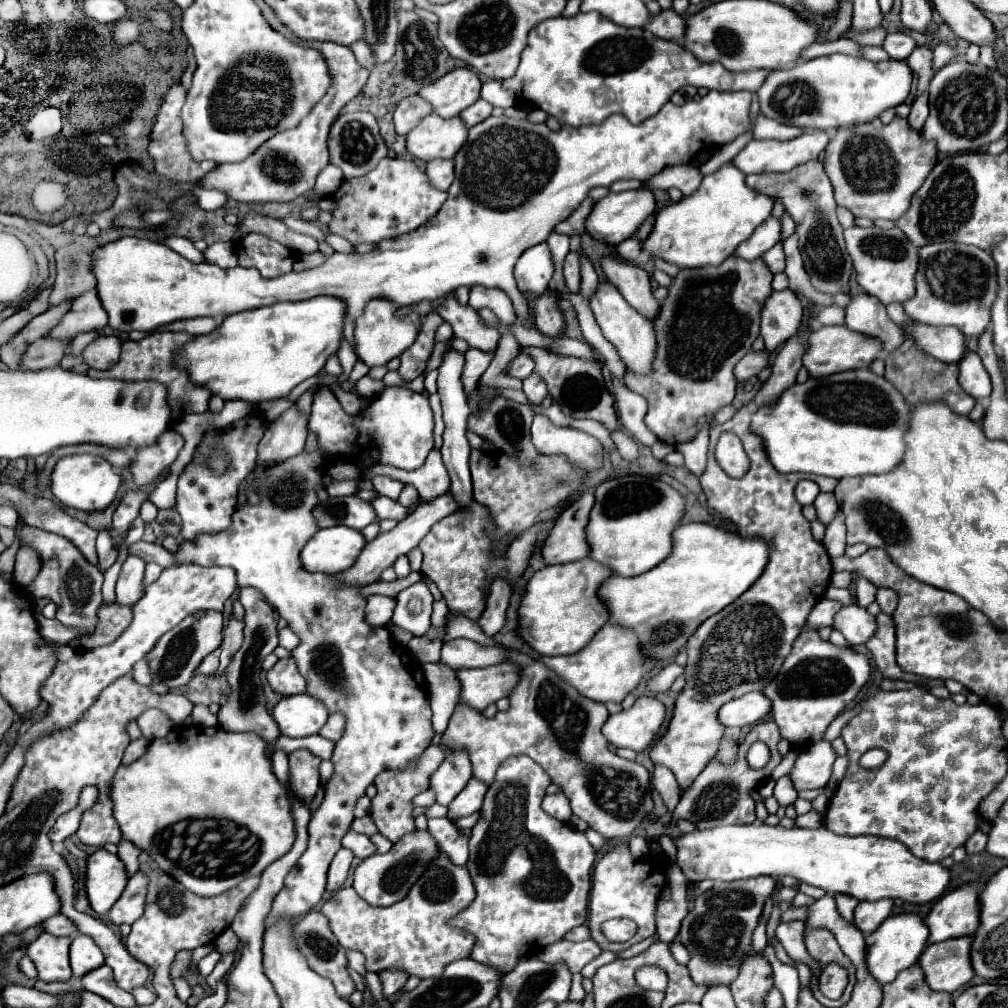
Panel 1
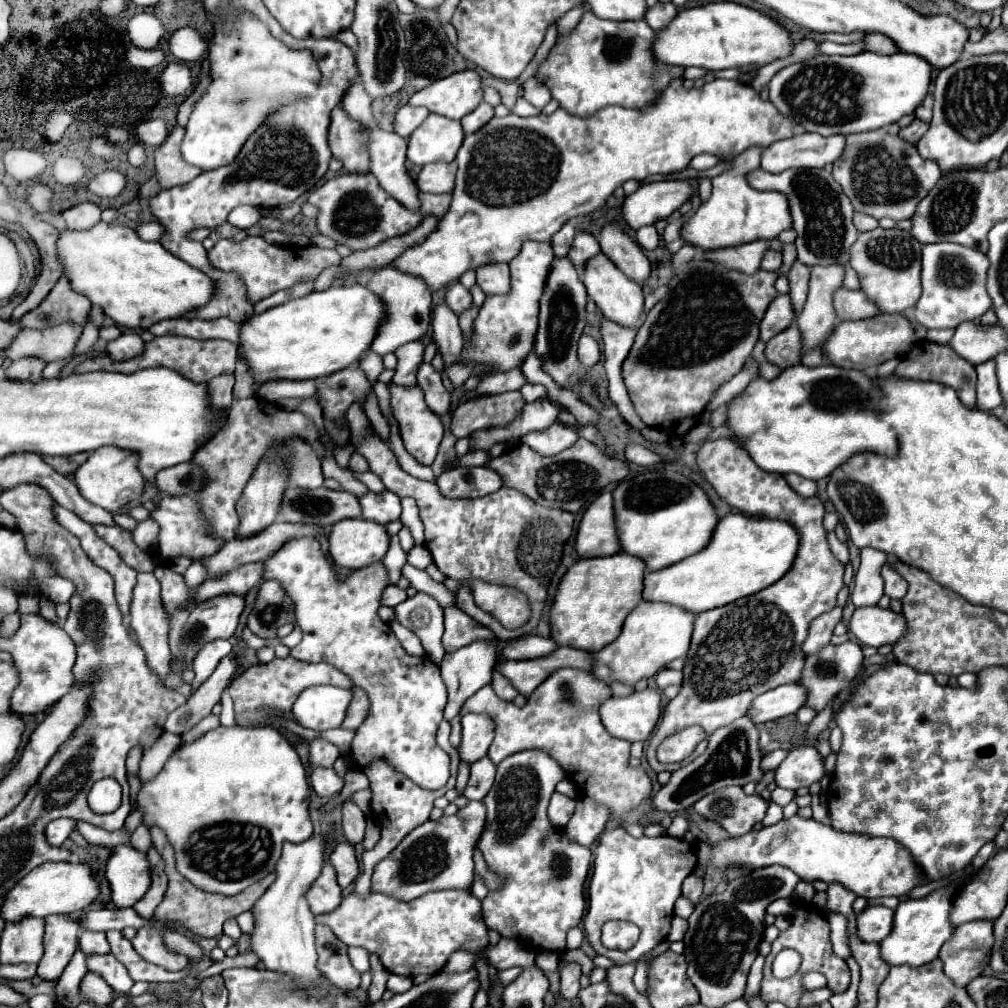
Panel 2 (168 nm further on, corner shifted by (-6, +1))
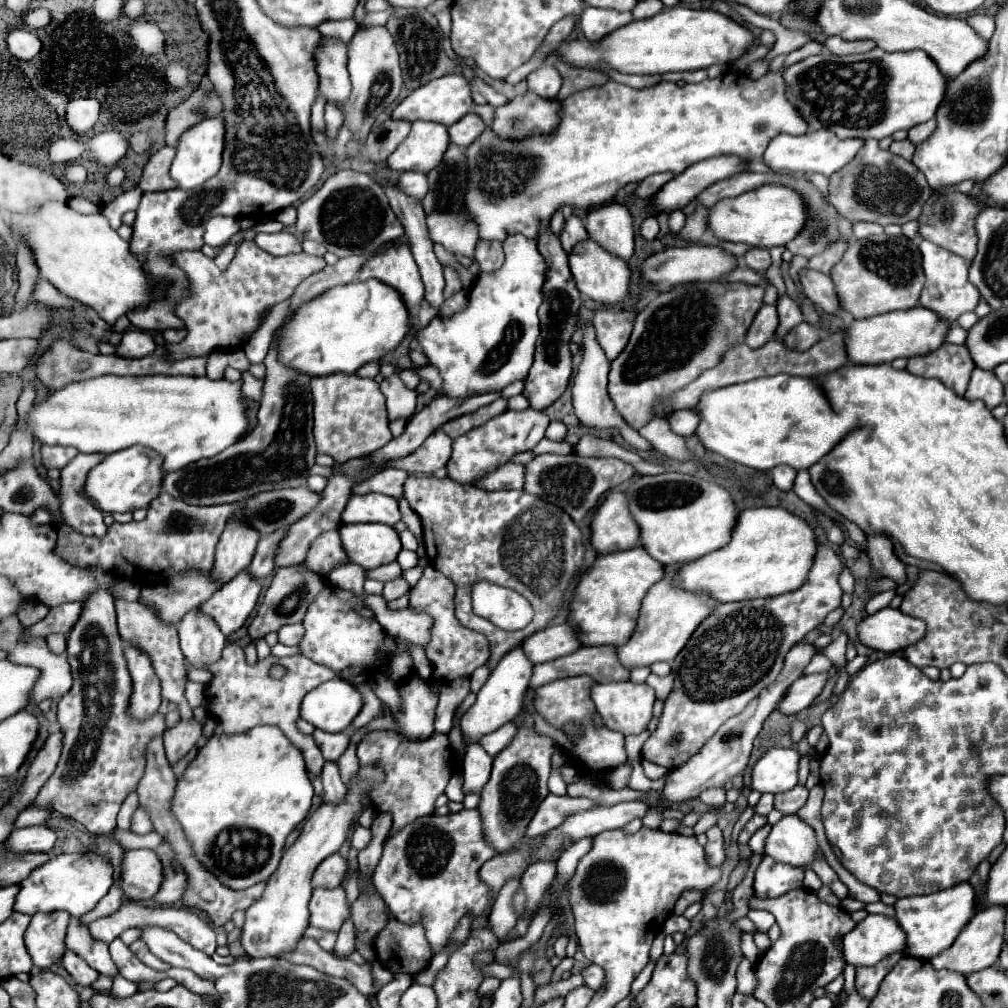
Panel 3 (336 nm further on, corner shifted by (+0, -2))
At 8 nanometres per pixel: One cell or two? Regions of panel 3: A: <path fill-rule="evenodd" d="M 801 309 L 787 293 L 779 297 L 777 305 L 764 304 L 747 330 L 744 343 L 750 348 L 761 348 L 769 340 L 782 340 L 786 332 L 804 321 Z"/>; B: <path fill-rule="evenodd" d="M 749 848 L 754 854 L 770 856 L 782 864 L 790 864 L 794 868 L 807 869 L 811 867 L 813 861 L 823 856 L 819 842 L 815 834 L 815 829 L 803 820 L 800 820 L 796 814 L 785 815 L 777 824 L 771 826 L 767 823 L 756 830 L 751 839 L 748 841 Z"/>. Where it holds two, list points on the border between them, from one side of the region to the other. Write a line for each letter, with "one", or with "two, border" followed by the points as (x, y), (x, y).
A: two, border (777, 305), (778, 325), (775, 333), (776, 338)
B: two, border (772, 826), (764, 839), (764, 854)

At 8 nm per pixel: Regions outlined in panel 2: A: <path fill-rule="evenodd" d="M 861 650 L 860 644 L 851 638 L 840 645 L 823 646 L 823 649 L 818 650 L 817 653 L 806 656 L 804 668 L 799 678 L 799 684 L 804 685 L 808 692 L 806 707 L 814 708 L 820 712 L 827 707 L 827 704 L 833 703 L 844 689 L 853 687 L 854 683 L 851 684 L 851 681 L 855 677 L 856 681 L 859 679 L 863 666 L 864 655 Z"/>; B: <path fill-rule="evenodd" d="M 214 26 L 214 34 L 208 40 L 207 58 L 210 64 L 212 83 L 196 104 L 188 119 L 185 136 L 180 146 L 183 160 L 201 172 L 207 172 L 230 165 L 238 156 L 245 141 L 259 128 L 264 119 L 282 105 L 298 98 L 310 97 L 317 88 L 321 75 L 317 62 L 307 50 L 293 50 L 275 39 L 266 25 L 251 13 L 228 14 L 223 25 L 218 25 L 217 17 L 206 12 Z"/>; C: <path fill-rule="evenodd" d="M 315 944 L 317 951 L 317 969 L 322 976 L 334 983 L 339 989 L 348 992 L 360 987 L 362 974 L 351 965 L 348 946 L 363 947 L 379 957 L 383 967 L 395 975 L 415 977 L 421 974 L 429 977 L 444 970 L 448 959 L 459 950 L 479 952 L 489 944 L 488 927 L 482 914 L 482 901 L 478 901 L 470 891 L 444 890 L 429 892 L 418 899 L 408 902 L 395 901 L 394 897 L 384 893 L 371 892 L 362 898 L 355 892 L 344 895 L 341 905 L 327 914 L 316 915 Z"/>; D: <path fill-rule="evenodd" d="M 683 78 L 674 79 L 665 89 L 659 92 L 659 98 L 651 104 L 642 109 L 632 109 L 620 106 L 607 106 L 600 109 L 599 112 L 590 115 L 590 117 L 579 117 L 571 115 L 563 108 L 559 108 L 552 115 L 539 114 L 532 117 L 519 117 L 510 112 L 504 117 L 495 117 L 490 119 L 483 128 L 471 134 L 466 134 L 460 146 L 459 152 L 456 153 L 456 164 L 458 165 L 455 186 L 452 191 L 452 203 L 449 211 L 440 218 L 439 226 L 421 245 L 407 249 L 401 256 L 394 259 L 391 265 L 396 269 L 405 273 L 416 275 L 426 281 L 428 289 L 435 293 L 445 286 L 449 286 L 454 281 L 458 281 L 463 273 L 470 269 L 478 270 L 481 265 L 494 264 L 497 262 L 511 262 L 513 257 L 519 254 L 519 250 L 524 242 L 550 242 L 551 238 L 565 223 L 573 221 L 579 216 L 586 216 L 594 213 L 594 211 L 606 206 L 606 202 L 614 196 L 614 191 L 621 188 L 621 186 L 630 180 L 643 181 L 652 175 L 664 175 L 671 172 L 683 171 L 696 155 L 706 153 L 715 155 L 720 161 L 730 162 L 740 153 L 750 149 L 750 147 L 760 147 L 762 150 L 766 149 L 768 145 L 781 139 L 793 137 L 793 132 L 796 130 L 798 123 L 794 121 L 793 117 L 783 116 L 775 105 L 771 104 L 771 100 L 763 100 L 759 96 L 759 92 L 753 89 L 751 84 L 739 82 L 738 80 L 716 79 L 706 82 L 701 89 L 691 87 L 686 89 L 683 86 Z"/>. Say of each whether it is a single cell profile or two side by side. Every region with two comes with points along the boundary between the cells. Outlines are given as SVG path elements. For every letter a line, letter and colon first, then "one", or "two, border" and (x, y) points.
A: one
B: one
C: two, border (316, 924), (324, 924), (340, 940), (348, 945)
D: one

